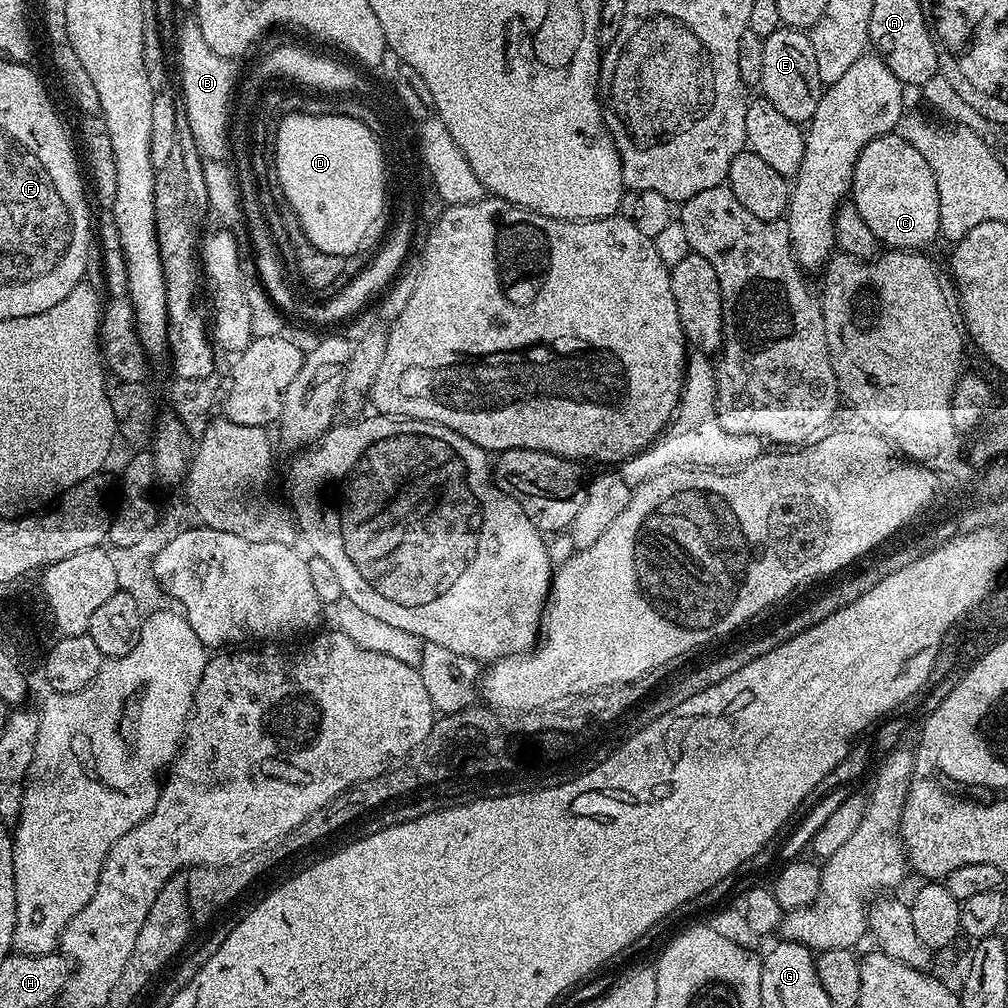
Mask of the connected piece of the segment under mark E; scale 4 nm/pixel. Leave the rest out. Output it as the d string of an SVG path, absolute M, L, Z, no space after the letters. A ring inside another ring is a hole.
M780 27L774 34L763 37L762 78L759 87L764 88L763 99L774 102L774 107L795 124L803 125L812 119L822 85L818 78L818 65L814 63L814 46L807 31L798 28Z

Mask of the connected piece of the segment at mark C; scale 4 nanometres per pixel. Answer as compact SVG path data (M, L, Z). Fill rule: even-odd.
M899 134L874 138L860 152L854 170L851 203L866 218L881 245L892 250L915 252L927 249L932 239L941 235L939 198L933 171L918 150Z

